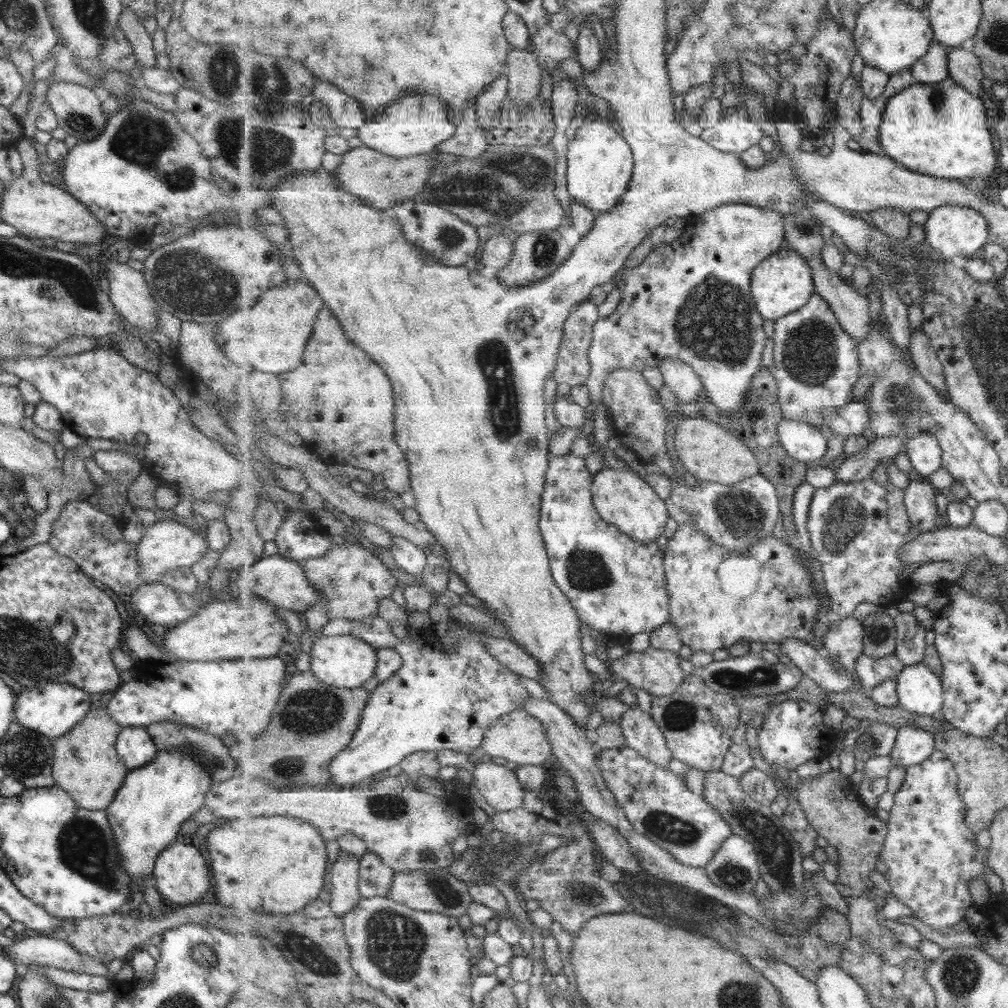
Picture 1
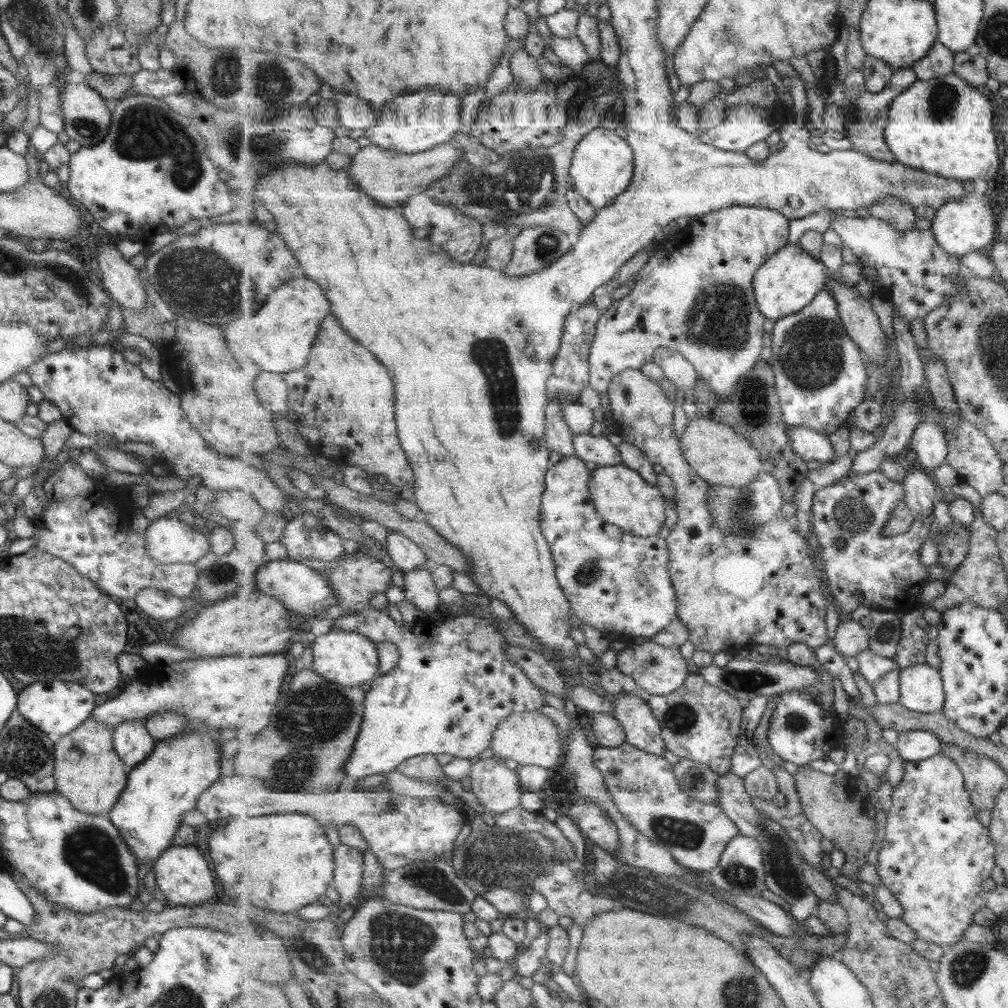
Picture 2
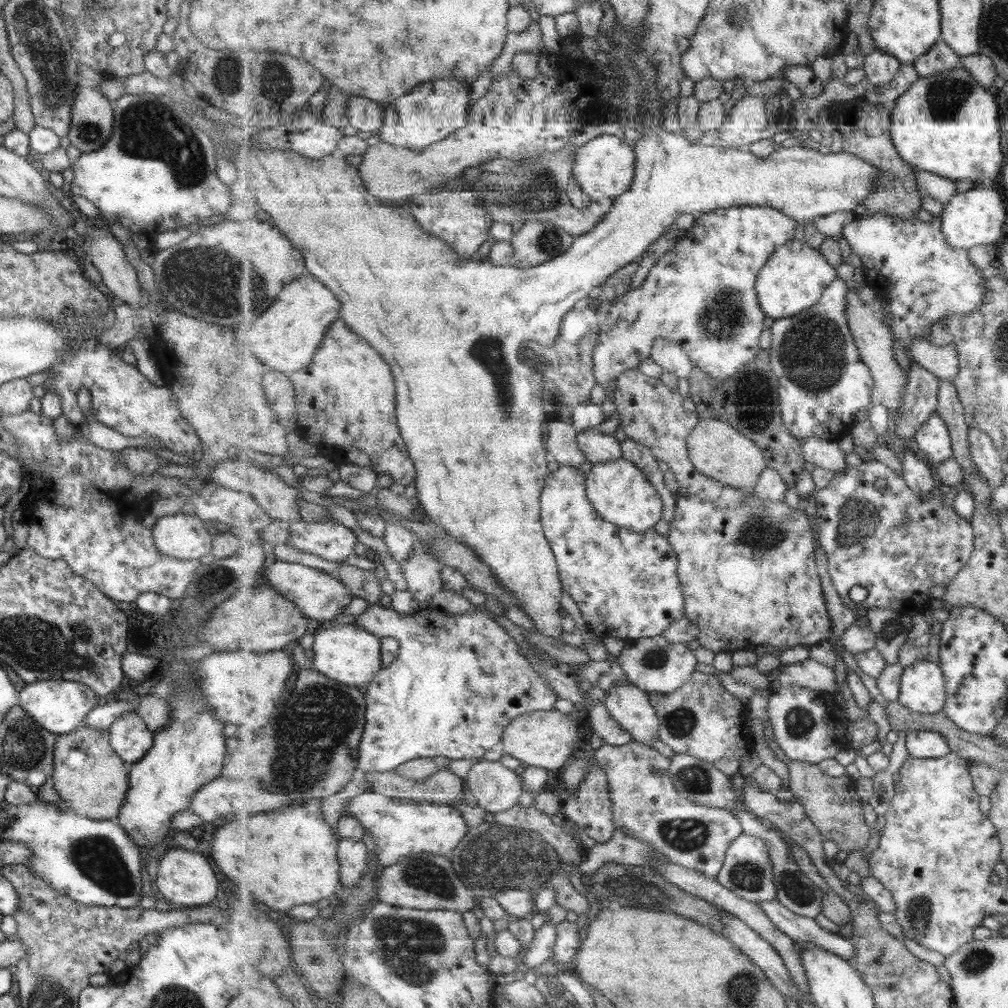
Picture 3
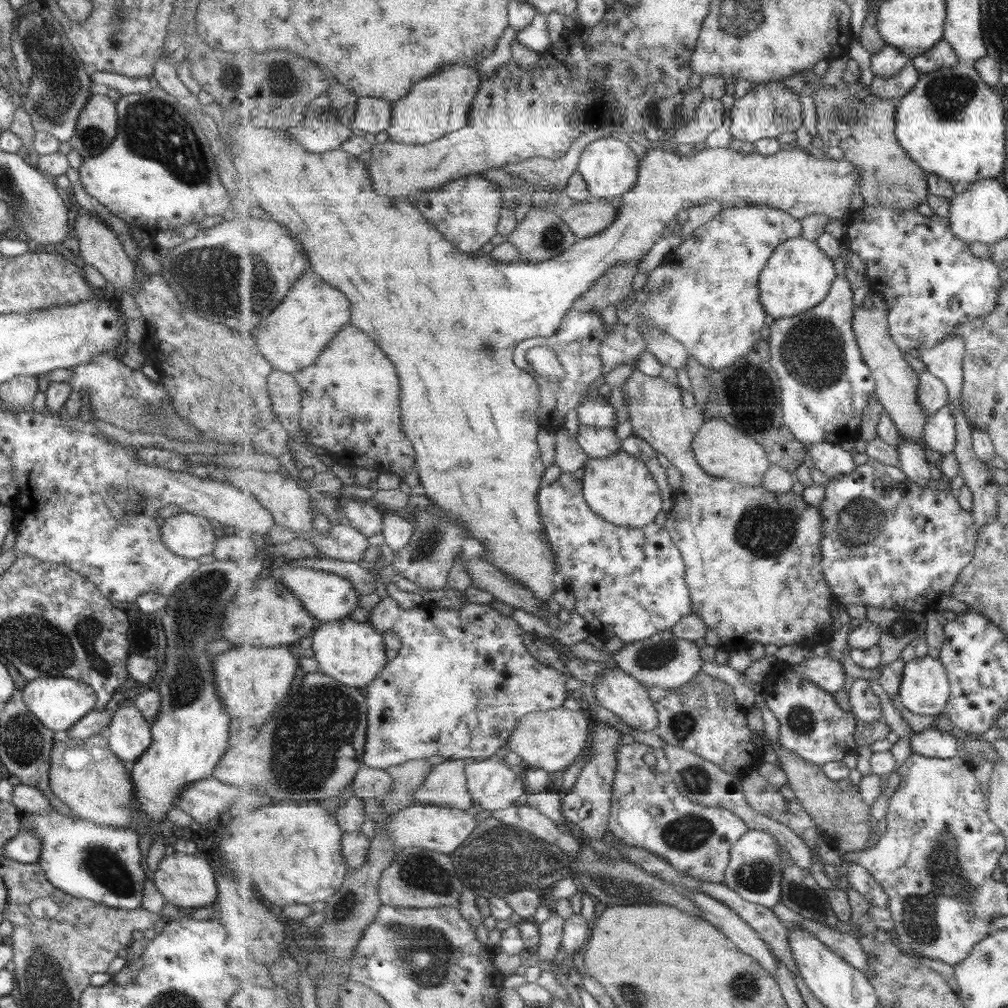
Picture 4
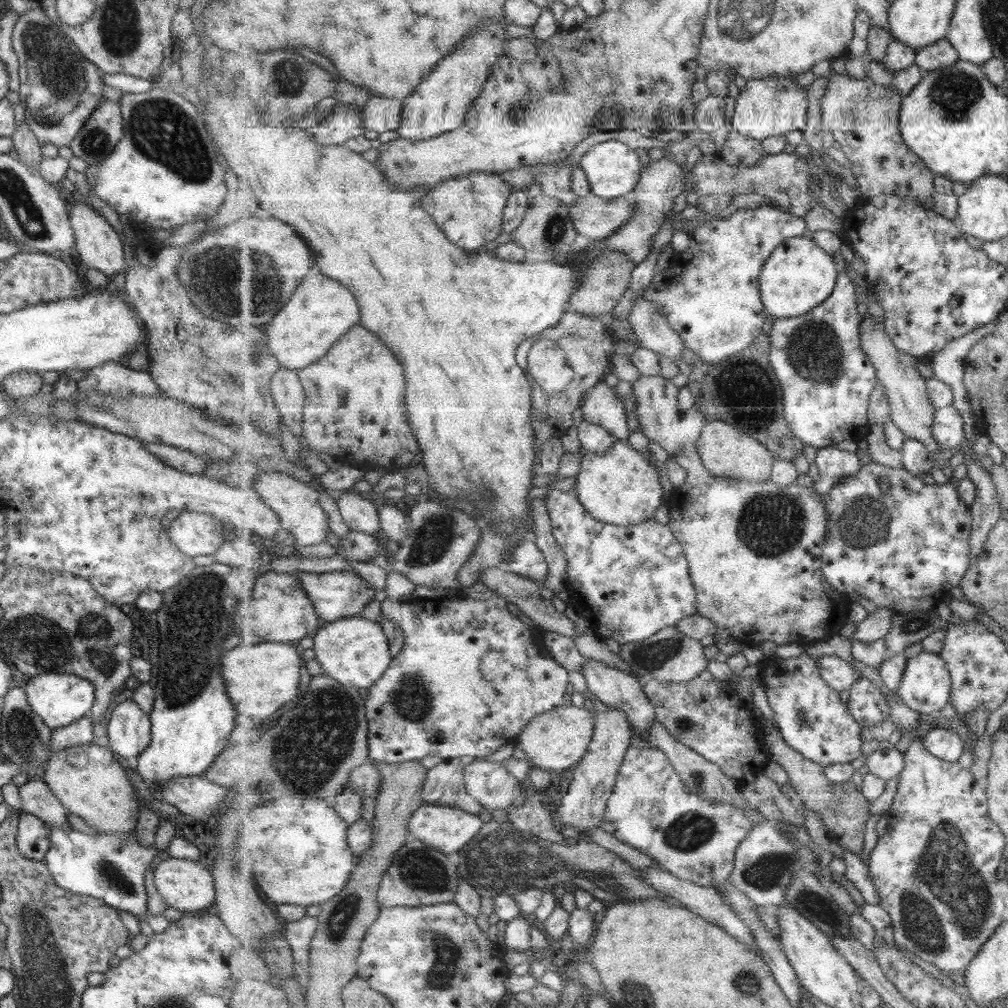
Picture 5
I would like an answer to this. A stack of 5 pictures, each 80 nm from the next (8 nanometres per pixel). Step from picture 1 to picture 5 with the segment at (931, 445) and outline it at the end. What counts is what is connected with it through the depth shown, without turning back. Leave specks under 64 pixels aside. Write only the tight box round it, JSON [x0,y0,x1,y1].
[934,405,965,449]

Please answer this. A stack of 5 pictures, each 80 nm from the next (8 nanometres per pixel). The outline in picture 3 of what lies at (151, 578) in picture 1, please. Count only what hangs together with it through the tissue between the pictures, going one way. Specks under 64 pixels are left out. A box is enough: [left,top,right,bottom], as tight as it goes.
[151,511,212,560]

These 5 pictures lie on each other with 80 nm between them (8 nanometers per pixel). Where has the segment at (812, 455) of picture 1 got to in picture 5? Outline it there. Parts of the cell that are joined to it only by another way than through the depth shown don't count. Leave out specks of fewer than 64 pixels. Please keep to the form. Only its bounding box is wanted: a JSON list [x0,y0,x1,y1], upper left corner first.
[813,446,861,495]

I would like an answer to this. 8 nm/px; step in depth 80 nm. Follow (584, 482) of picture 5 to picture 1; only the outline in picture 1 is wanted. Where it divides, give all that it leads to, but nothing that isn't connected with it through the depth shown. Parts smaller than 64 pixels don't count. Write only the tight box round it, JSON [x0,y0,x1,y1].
[592,467,670,542]

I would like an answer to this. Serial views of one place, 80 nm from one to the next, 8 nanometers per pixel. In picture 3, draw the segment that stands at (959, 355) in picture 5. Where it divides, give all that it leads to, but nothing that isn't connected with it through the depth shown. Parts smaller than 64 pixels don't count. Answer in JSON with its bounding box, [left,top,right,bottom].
[910,338,960,384]

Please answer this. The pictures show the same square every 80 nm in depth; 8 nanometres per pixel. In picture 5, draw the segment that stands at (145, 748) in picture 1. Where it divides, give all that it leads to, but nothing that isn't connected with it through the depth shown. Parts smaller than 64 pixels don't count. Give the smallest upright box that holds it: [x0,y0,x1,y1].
[104,698,150,762]

